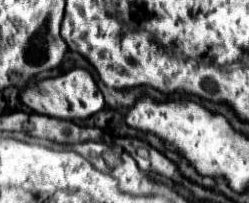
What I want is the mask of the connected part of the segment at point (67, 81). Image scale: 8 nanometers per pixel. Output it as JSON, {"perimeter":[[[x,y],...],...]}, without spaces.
{"perimeter":[[[72,69],[72,71],[52,77],[52,79],[26,83],[24,89],[20,91],[18,99],[22,105],[30,107],[34,113],[50,115],[50,117],[58,117],[58,119],[68,119],[68,121],[86,119],[86,117],[98,113],[106,105],[100,89],[96,87],[94,77],[86,69]]]}

